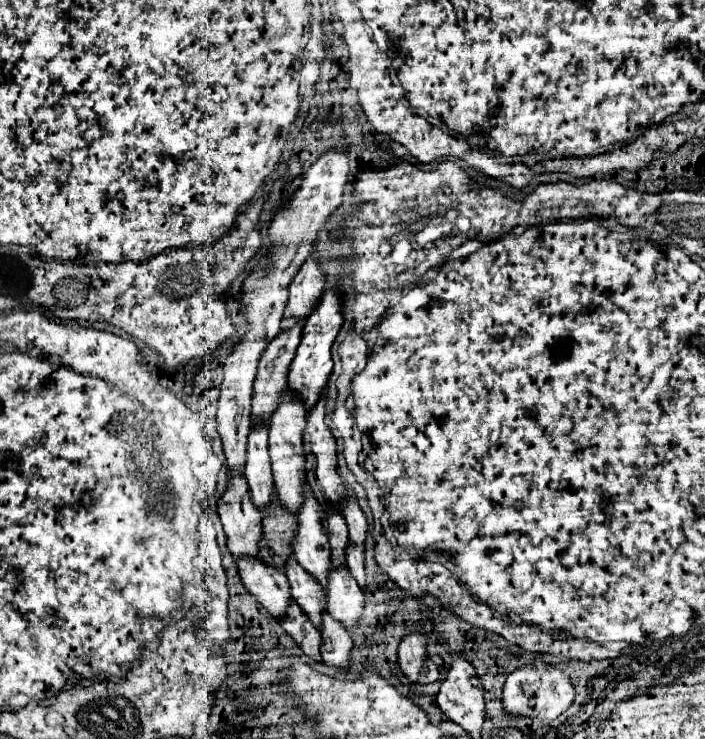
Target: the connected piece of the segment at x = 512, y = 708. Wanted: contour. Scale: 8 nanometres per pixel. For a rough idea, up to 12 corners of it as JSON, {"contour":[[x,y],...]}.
{"contour":[[540,659],[506,677],[512,715],[556,719],[572,705],[572,679]]}

